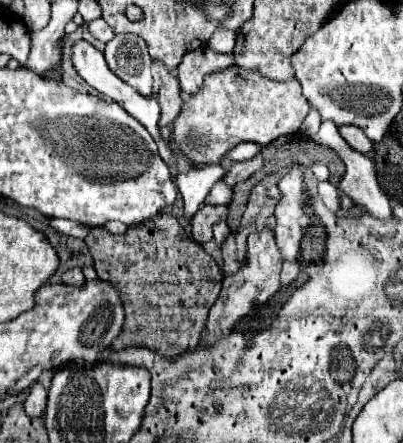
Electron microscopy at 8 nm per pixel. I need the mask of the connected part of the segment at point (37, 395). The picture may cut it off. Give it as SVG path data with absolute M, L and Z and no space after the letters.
M36 383L32 389L30 389L30 395L28 395L28 399L26 399L26 403L24 403L24 409L26 409L26 415L28 417L42 417L44 415L44 409L46 409L46 389L40 385L40 383Z

